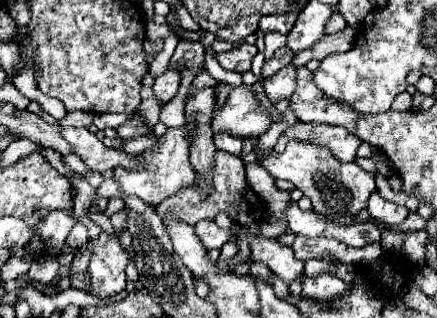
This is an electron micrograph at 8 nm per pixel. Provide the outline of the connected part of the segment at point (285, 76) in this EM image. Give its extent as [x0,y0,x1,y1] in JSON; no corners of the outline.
[264,65,296,103]

